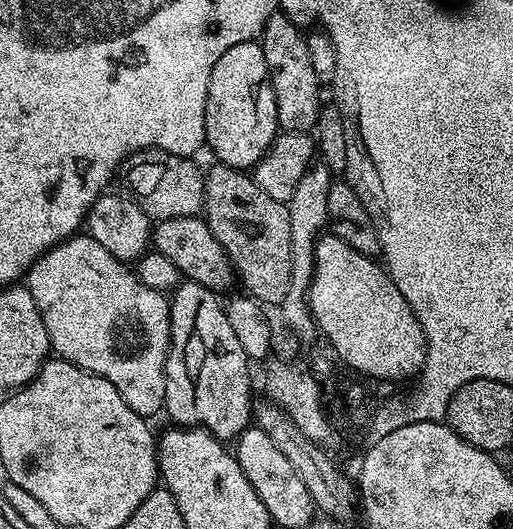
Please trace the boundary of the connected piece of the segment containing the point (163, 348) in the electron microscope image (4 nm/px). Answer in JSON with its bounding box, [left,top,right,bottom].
[24,235,170,419]

